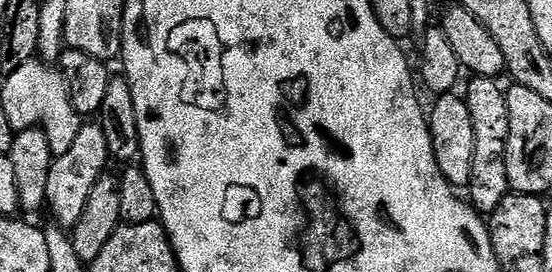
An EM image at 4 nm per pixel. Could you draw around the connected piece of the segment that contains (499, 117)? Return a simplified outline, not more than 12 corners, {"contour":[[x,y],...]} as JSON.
{"contour":[[492,77],[464,92],[476,155],[469,204],[494,213],[512,190],[508,103]]}

